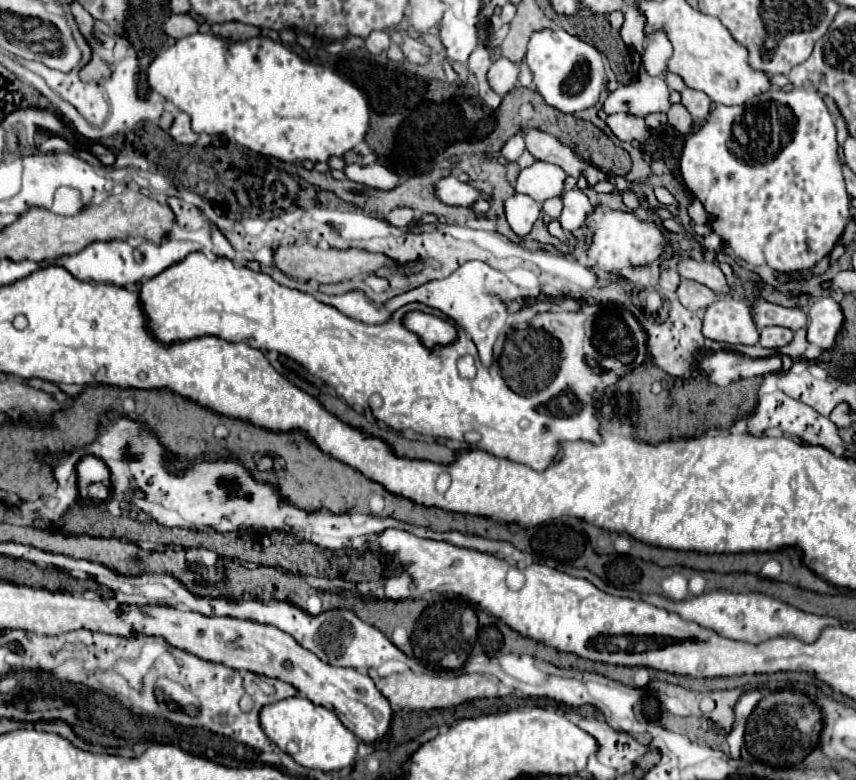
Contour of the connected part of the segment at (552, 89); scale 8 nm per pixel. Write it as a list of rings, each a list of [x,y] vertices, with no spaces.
[[[545,29],[533,33],[525,61],[535,75],[535,87],[545,103],[563,113],[577,113],[595,105],[601,93],[601,85],[605,85],[603,55],[595,51],[595,47],[575,39],[563,29]]]

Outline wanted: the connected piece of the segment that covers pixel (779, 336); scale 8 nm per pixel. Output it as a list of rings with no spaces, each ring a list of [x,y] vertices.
[[[763,327],[759,331],[759,345],[767,349],[779,349],[793,339],[793,331],[787,327]]]

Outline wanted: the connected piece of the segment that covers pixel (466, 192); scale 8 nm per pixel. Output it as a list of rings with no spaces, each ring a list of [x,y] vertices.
[[[445,177],[437,183],[437,195],[447,205],[463,205],[473,207],[481,199],[481,191],[471,187],[469,183],[461,183],[455,177]]]

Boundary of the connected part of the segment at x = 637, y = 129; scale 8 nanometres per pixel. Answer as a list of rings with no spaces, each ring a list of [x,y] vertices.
[[[629,113],[607,115],[605,123],[613,131],[613,135],[621,141],[635,141],[635,139],[641,139],[647,133],[645,121],[641,117],[629,115]]]

